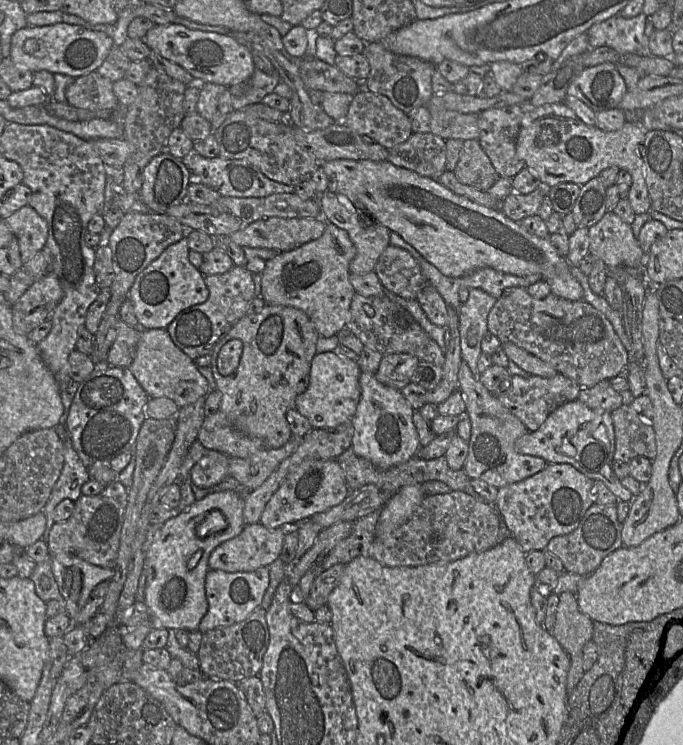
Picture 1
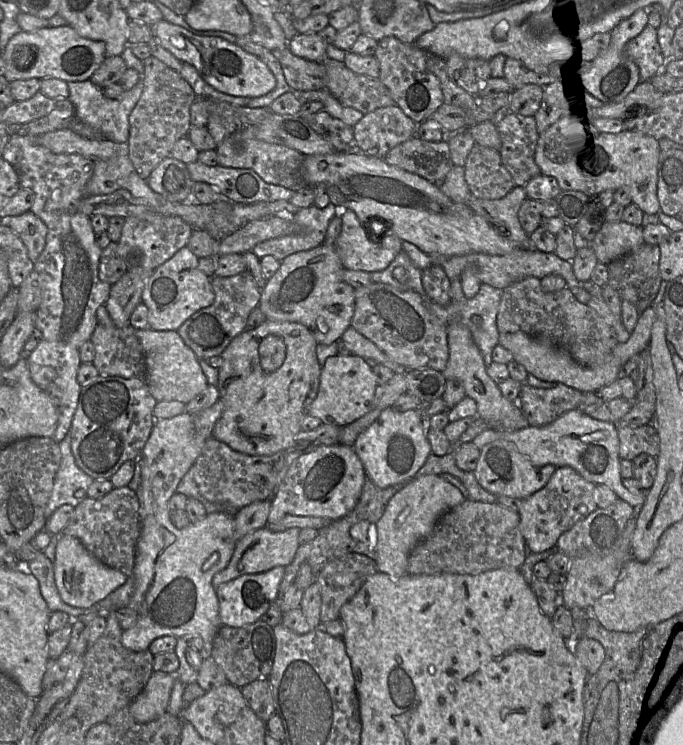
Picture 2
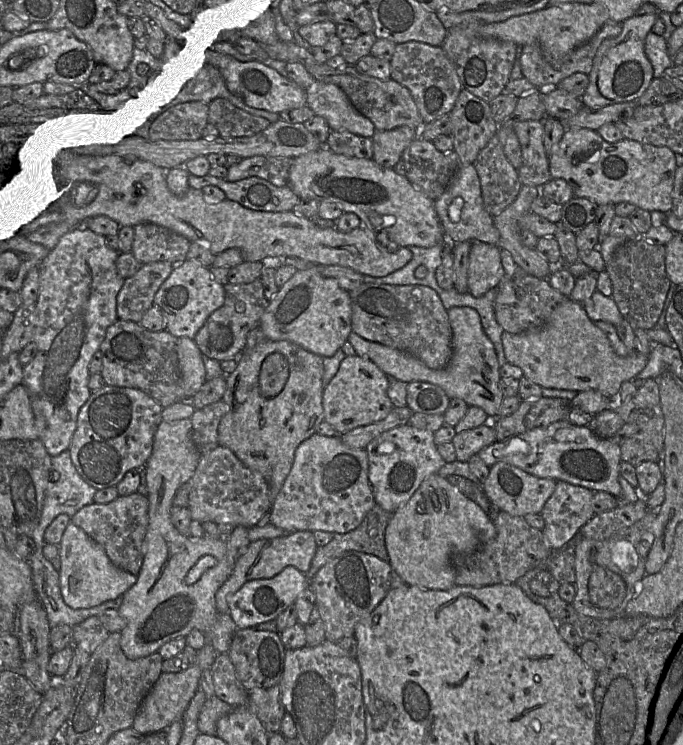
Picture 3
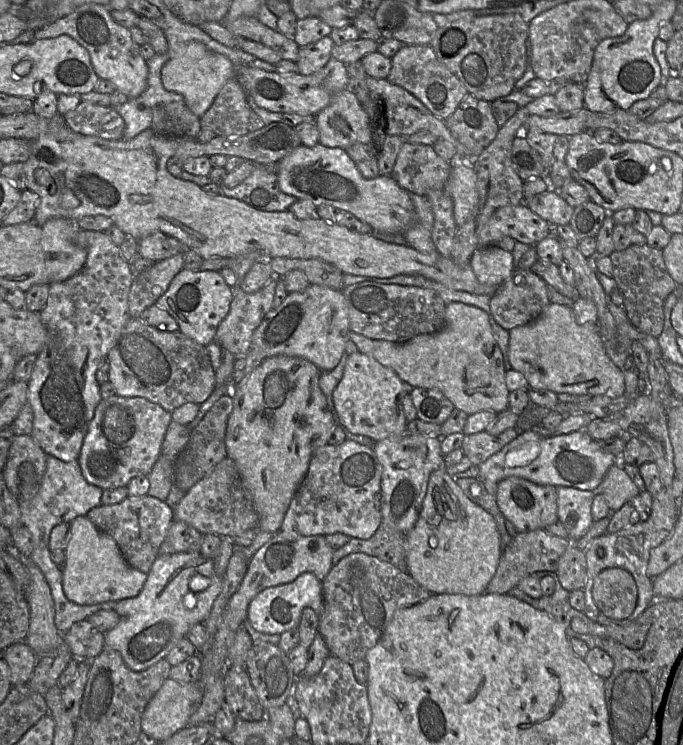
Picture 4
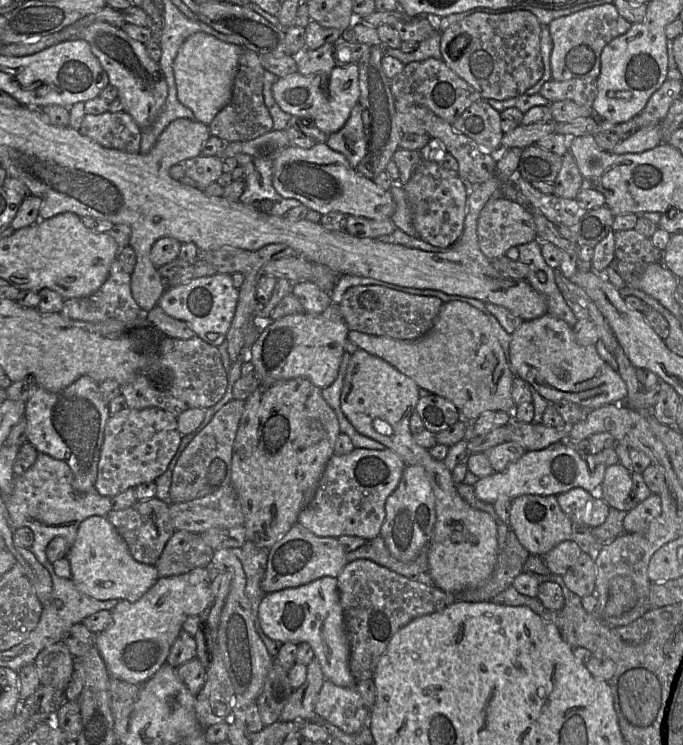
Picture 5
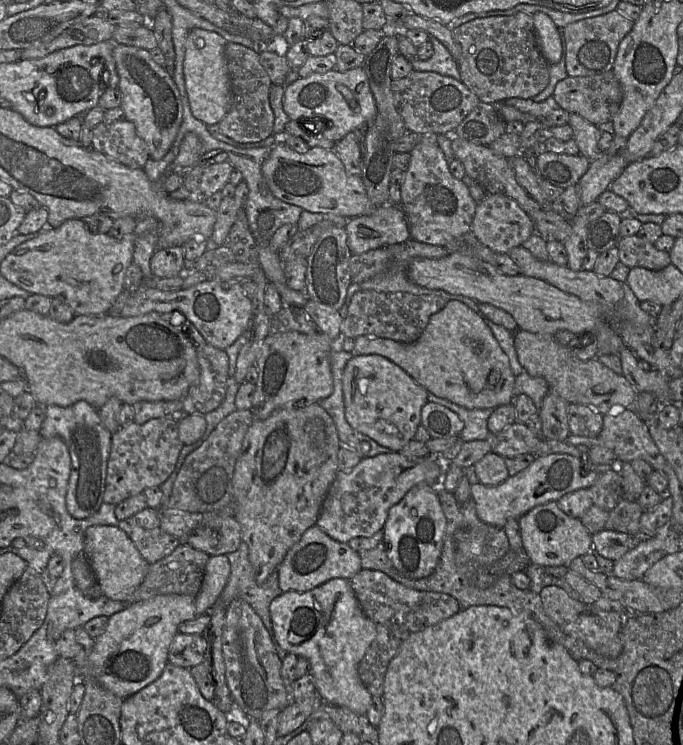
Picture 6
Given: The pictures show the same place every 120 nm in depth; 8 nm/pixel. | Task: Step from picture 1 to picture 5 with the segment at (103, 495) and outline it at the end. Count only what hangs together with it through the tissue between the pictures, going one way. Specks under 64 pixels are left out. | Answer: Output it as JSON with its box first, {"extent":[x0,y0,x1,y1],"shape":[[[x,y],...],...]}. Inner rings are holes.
{"extent":[106,497,175,565],"shape":[[[157,497],[136,501],[136,503],[123,510],[112,510],[106,516],[115,527],[119,535],[128,545],[133,558],[144,564],[155,565],[160,558],[166,543],[173,535],[175,528],[169,512],[169,504]]]}

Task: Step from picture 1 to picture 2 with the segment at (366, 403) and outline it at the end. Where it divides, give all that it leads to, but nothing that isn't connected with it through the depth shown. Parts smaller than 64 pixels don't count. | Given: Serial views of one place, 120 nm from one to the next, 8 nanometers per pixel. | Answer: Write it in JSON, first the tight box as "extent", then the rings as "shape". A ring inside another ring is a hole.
{"extent":[353,407,432,488],"shape":[[[393,407],[384,409],[379,417],[359,434],[353,445],[367,478],[380,488],[404,485],[414,479],[432,453],[426,427],[426,420],[417,410],[401,412]]]}

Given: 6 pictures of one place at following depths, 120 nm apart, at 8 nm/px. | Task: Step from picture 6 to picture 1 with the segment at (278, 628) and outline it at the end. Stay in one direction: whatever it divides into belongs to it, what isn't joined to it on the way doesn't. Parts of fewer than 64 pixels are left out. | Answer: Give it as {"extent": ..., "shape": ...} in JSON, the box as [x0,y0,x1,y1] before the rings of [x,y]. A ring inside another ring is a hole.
{"extent":[197,566,269,633],"shape":[[[268,566],[254,571],[233,573],[210,569],[205,580],[208,610],[202,618],[197,631],[205,633],[217,627],[231,626],[245,620],[260,606],[269,585],[269,580]]]}

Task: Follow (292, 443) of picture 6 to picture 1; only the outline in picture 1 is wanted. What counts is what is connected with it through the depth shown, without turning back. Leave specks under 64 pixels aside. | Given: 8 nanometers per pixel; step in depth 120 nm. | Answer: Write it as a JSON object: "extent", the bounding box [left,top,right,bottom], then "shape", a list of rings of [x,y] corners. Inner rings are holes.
{"extent":[211,304,319,448],"shape":[[[266,304],[256,314],[242,317],[215,345],[211,369],[216,388],[221,393],[220,410],[229,422],[241,432],[261,439],[266,448],[283,446],[292,436],[286,412],[294,408],[296,397],[303,393],[310,378],[311,361],[315,356],[319,337],[314,324],[300,309]]]}

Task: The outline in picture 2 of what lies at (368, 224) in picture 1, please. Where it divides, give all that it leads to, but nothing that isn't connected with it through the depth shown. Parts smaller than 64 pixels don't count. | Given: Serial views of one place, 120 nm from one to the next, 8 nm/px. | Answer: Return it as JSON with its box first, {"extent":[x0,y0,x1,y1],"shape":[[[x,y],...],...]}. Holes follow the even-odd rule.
{"extent":[336,209,402,273],"shape":[[[342,209],[342,231],[336,240],[336,250],[345,269],[362,270],[369,273],[386,269],[396,256],[402,251],[402,240],[390,231],[389,226],[384,233],[376,230],[376,237],[372,236],[371,227],[368,230],[361,224],[354,211]]]}

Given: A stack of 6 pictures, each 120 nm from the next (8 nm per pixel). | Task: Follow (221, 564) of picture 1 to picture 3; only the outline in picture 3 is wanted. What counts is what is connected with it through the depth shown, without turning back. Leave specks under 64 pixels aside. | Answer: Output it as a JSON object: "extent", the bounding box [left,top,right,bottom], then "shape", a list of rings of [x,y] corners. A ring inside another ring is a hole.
{"extent":[216,530,318,614],"shape":[[[307,530],[251,542],[247,551],[237,559],[229,578],[216,592],[216,607],[218,611],[230,614],[229,598],[250,580],[272,578],[287,566],[294,566],[304,574],[307,573],[317,548],[318,545],[316,544],[313,532]]]}

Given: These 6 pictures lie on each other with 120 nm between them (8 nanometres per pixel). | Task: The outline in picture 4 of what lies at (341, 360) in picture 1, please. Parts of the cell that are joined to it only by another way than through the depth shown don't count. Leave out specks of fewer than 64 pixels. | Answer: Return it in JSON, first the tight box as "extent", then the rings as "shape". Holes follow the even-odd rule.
{"extent":[333,351,413,442],"shape":[[[358,351],[348,357],[342,379],[333,391],[333,405],[344,428],[353,434],[365,435],[378,442],[408,433],[408,421],[402,400],[412,389],[413,387],[403,382],[393,370]]]}

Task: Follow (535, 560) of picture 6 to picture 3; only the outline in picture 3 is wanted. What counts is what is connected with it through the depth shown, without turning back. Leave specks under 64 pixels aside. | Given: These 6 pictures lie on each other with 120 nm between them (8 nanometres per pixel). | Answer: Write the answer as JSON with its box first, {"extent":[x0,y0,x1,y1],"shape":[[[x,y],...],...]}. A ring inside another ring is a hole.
{"extent":[482,462,556,518],"shape":[[[498,462],[490,467],[482,488],[495,510],[524,518],[527,514],[541,513],[546,501],[553,494],[556,483],[554,479],[539,478],[511,464]]]}

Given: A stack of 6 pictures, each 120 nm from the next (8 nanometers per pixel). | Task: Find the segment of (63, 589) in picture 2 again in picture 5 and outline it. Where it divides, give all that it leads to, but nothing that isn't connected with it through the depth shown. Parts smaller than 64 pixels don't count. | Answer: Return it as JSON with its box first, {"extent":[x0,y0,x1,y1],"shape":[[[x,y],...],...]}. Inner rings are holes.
{"extent":[66,516,159,601],"shape":[[[90,516],[82,521],[66,556],[71,567],[71,579],[78,590],[98,600],[137,601],[159,578],[156,566],[136,561],[115,527],[102,516]]]}

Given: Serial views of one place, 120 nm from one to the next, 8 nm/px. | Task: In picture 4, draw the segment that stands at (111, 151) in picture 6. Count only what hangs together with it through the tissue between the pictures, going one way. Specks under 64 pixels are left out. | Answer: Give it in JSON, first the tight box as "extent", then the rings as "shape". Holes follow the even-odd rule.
{"extent":[62,101,125,140],"shape":[[[86,101],[62,116],[76,133],[96,136],[107,140],[121,140],[125,121],[112,107],[103,107]]]}

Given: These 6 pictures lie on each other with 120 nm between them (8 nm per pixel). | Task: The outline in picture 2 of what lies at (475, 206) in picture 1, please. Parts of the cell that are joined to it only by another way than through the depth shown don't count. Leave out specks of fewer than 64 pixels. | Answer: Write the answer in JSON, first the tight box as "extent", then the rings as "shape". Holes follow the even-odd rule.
{"extent":[303,149,518,256],"shape":[[[359,149],[305,156],[303,178],[307,186],[326,184],[330,201],[337,208],[354,211],[363,226],[368,230],[371,227],[372,236],[376,237],[376,230],[380,231],[380,234],[384,233],[387,224],[390,231],[402,241],[414,244],[428,255],[458,256],[470,253],[505,255],[518,249],[467,204],[452,201],[439,186],[414,173],[389,165],[383,158],[361,153]]]}

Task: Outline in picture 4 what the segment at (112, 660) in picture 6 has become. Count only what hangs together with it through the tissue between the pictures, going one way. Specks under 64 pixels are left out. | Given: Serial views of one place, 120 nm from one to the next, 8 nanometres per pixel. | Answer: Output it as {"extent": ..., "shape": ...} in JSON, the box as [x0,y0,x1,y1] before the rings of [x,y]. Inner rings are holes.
{"extent":[105,552,224,671],"shape":[[[200,552],[159,553],[151,569],[141,592],[132,598],[118,601],[115,611],[119,616],[119,622],[110,631],[105,633],[105,647],[118,651],[125,664],[133,671],[143,671],[159,660],[166,657],[173,646],[183,637],[186,637],[189,629],[196,623],[204,623],[210,615],[214,601],[223,587],[224,577],[218,575],[214,569],[214,560],[205,558]],[[194,575],[204,578],[204,583],[209,580],[209,585],[201,590],[203,583],[197,588],[191,588],[191,578]]]}

